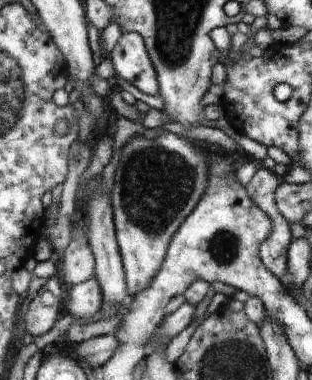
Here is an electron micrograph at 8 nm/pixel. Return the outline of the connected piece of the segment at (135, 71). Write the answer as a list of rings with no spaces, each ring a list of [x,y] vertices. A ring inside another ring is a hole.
[[[123,33],[111,58],[116,76],[126,79],[146,95],[159,94],[157,70],[154,69],[153,61],[150,61],[145,41],[139,33]]]

